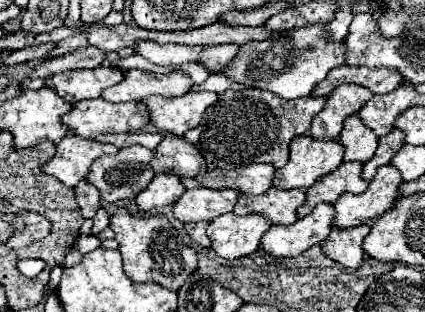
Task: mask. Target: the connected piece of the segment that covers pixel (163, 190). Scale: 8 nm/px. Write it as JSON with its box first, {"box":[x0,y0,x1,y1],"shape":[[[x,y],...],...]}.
{"box":[136,173,186,211],"shape":[[[156,173],[150,185],[142,193],[138,193],[136,203],[142,211],[150,211],[178,201],[184,191],[186,187],[182,185],[182,179],[174,173]]]}

